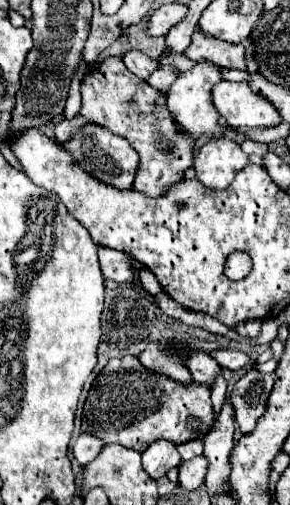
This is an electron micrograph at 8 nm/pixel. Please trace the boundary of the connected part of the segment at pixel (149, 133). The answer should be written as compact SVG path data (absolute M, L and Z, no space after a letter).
M107 57L101 63L99 73L83 81L81 95L83 105L79 115L73 121L61 121L59 125L55 125L55 137L61 143L67 141L79 125L99 123L111 133L125 137L129 145L139 153L139 169L133 183L135 191L149 197L159 197L167 193L171 185L183 179L185 169L193 165L193 141L179 139L175 125L171 125L171 115L167 113L165 95L149 87L143 79L135 77L125 67L121 57Z

